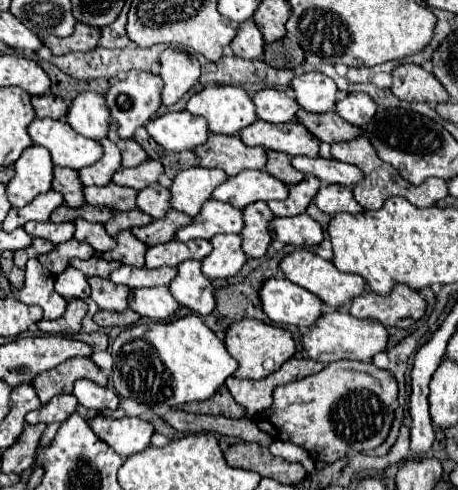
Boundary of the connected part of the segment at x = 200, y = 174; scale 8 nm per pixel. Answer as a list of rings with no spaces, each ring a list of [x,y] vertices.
[[[191,167],[179,171],[171,181],[171,207],[187,213],[197,215],[201,203],[211,197],[213,187],[221,185],[227,179],[225,171],[221,169],[207,169],[207,167]]]

